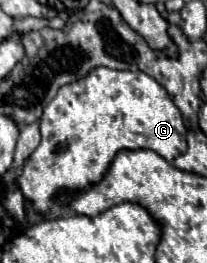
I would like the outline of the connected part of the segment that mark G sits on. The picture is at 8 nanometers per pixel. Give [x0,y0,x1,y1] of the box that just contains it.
[18,69,186,217]

